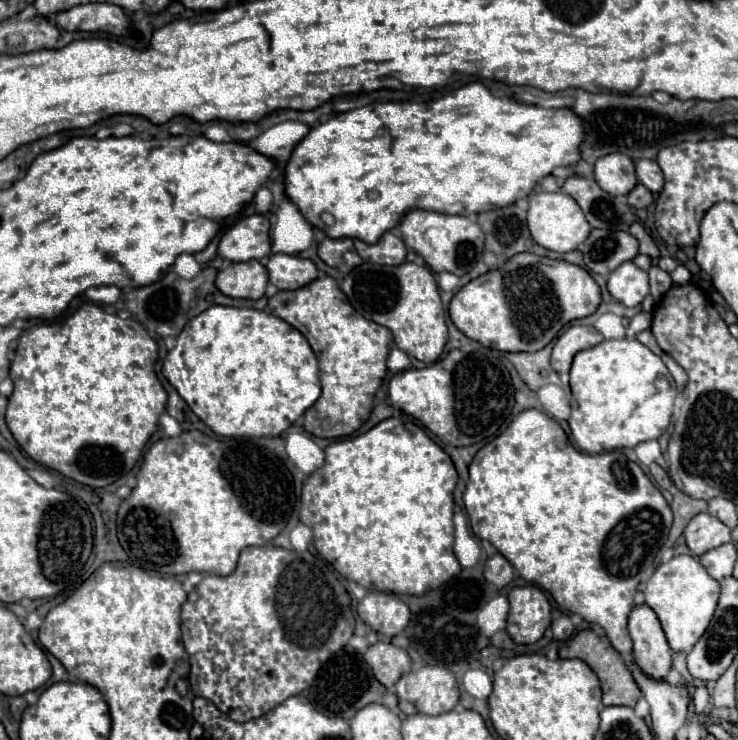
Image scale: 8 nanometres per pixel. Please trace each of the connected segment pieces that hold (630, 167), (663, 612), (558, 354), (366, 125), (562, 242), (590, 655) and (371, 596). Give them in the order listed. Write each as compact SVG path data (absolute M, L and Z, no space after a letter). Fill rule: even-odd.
M607 154L595 162L595 180L613 196L629 194L637 184L635 164L627 154Z
M679 554L667 564L661 564L645 586L645 602L655 610L665 630L671 650L689 652L707 630L713 612L717 608L719 582L713 580L707 570L693 558Z
M571 326L569 330L565 330L555 346L553 346L553 354L551 354L551 366L563 374L569 372L573 356L581 350L593 348L597 344L601 344L605 338L603 334L599 334L593 326Z
M471 82L427 103L373 102L317 124L295 146L287 162L285 192L301 214L327 236L359 238L373 244L415 208L469 216L527 198L555 168L581 160L581 138L585 138L585 122L571 108L541 108L509 96L499 98L485 84ZM325 212L335 218L333 226L325 226L321 218Z
M537 192L529 198L529 210L527 210L527 226L533 236L533 240L553 252L571 252L575 250L591 232L589 222L585 222L585 214L581 214L581 208L569 194L565 192L555 192L555 194L545 194Z
M581 630L577 632L573 638L565 640L559 648L559 656L561 658L579 658L585 664L591 666L591 670L599 676L601 680L601 690L603 690L603 704L605 706L613 706L613 704L621 704L621 706L635 706L637 700L641 698L641 690L637 686L637 682L633 680L625 658L611 646L611 642L605 636L597 636L593 630Z
M369 592L363 600L359 600L357 614L367 626L389 638L401 634L407 628L411 616L403 600L385 592Z

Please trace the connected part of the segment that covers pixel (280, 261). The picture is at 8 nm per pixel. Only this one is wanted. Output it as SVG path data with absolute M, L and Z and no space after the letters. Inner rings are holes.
M271 254L267 272L269 282L279 290L297 290L317 278L317 268L311 260L289 254Z

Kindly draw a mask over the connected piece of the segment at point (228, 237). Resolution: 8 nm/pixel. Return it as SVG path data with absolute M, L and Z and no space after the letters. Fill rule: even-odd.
M253 214L237 224L233 224L219 242L219 256L231 262L247 262L261 260L271 254L271 238L269 238L269 220L263 214Z

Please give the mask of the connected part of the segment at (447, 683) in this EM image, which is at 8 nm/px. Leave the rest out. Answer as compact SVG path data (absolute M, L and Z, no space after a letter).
M423 666L401 676L395 684L401 700L417 706L419 712L437 716L449 712L459 702L459 688L455 676L441 666Z

